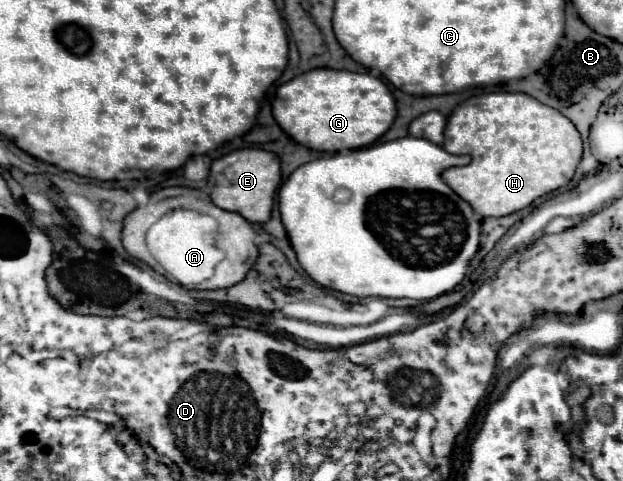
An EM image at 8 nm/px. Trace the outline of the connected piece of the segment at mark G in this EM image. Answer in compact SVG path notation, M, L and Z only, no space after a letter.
M312 69L282 83L272 101L278 125L300 145L314 151L360 149L380 139L396 119L396 103L378 75L334 69Z

